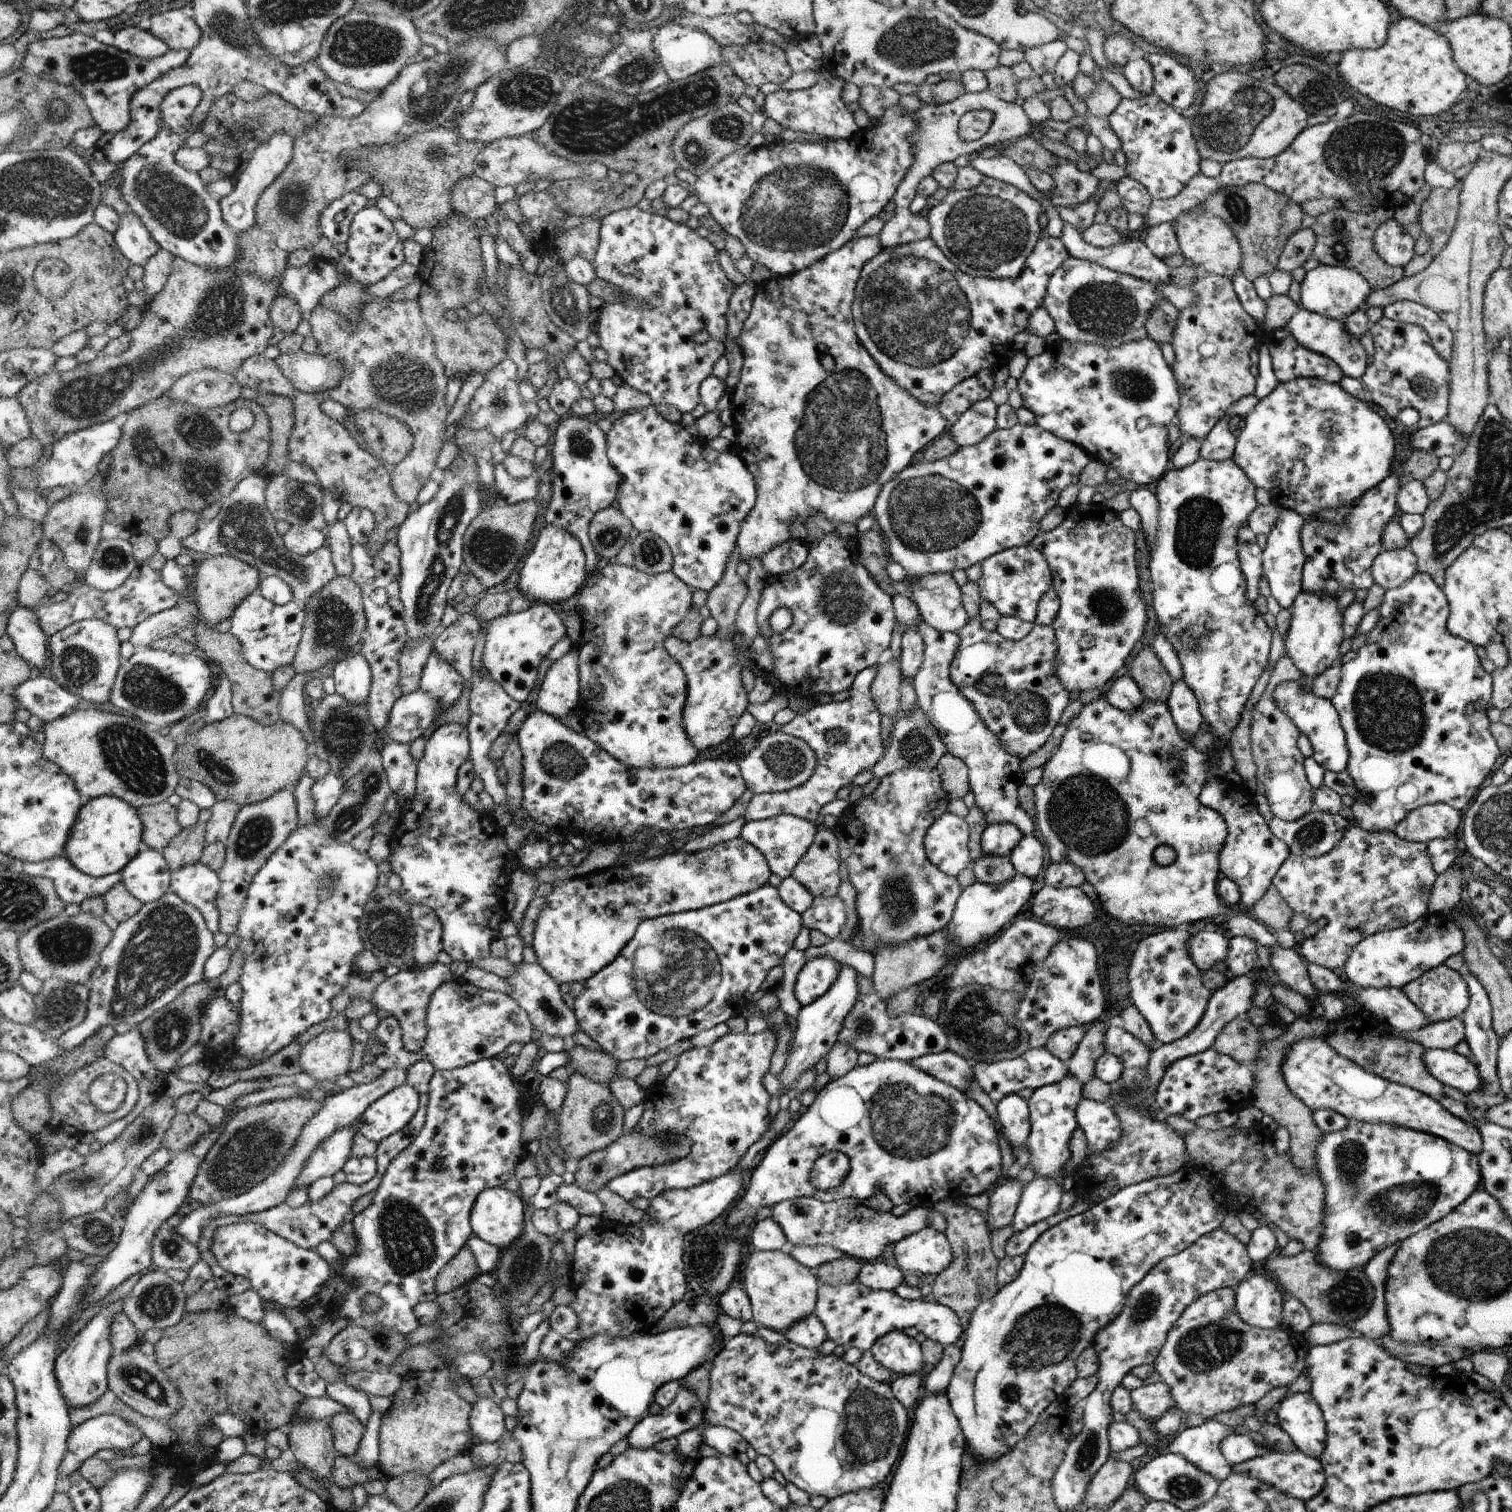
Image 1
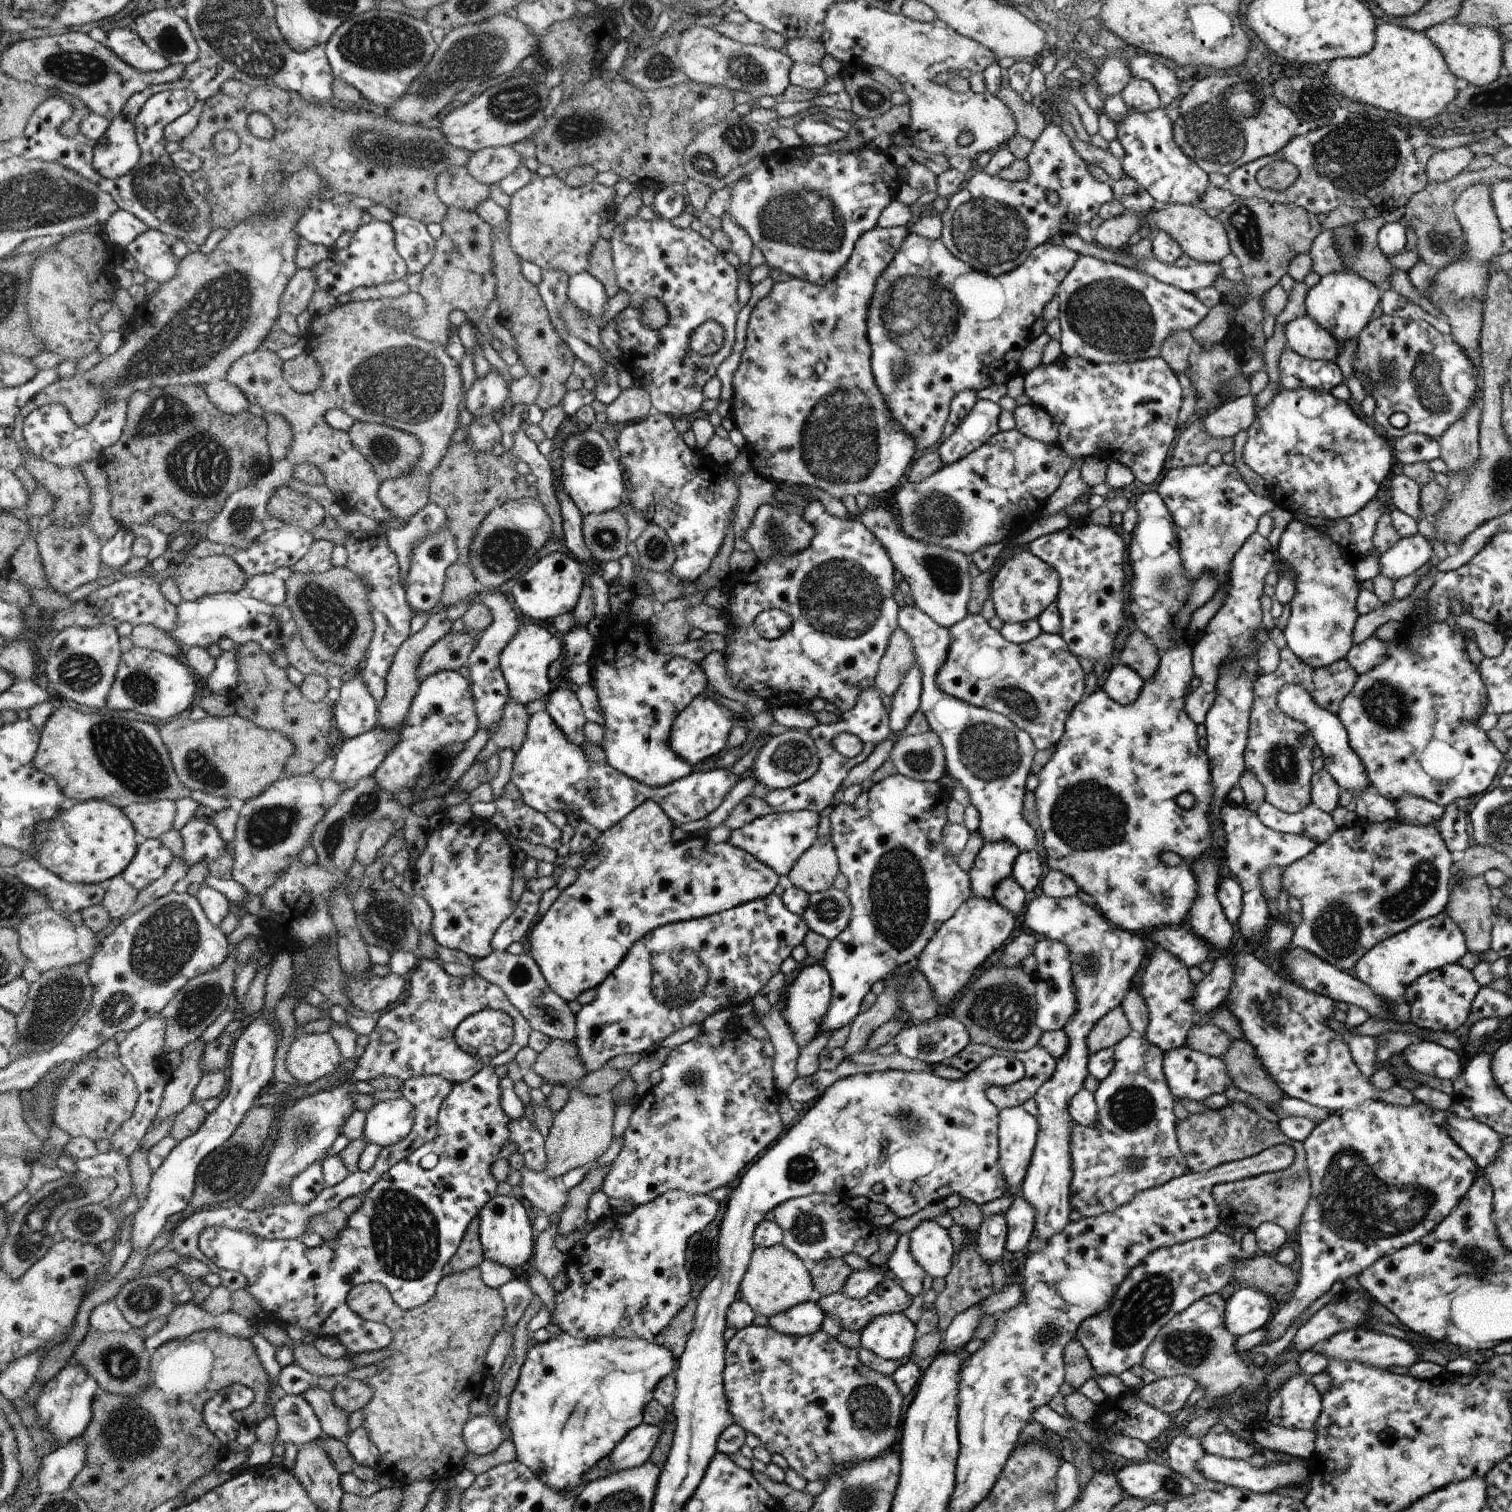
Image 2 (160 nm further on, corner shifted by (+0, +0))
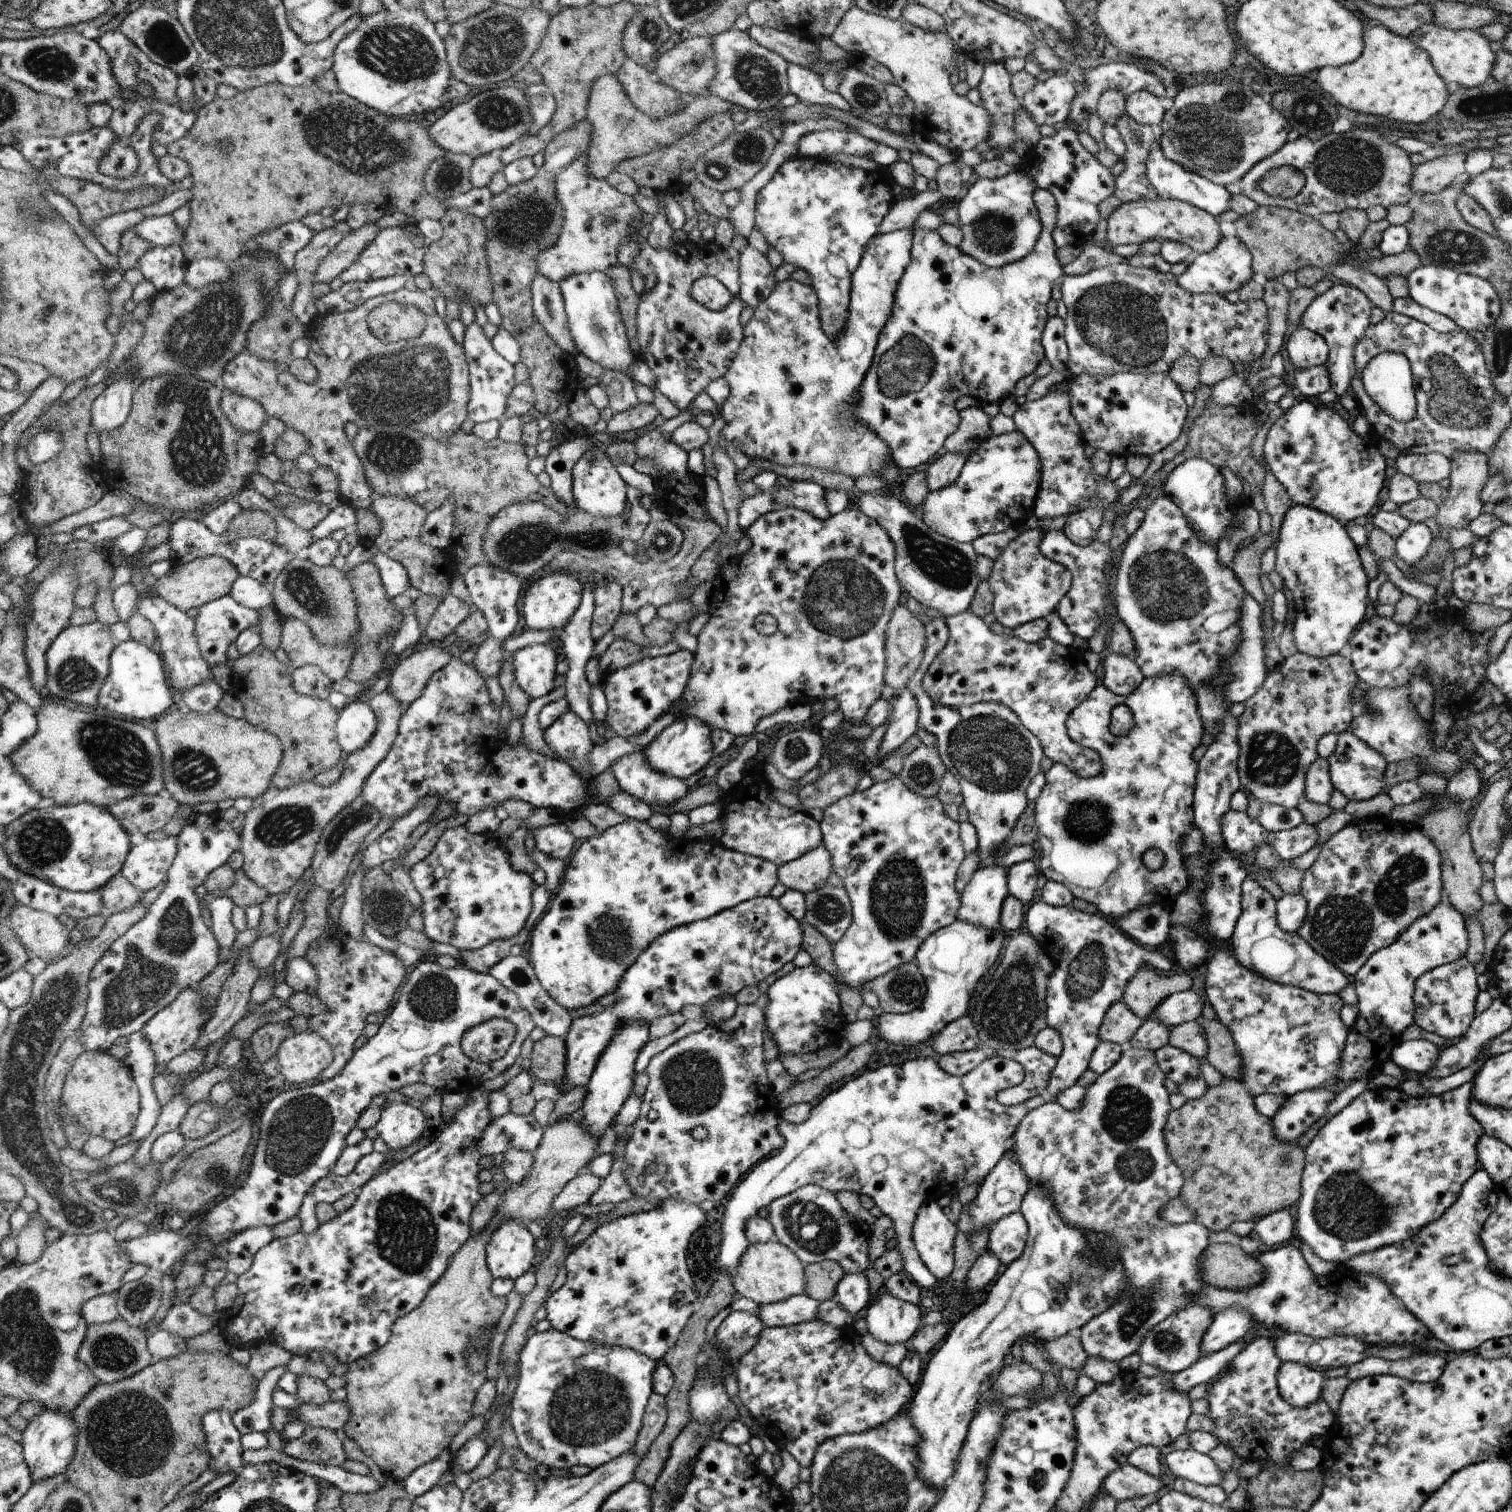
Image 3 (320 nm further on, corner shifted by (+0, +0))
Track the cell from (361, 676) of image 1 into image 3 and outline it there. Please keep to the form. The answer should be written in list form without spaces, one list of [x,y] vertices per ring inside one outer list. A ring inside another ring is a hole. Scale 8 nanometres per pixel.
[[[361,695],[351,701],[340,711],[339,743],[349,755],[363,749],[378,730],[375,711]]]

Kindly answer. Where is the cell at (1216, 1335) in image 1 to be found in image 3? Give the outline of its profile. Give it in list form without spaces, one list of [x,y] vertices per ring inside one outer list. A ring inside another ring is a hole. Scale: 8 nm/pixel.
[[[1194,1304],[1172,1313],[1146,1333],[1137,1350],[1141,1361],[1157,1366],[1164,1373],[1179,1373],[1187,1369],[1200,1358],[1201,1340],[1212,1319],[1209,1308]]]

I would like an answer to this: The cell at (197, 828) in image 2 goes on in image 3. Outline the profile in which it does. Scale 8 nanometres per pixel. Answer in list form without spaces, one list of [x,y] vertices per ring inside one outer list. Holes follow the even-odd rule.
[[[214,811],[213,813],[200,814],[195,813],[192,815],[191,819],[188,820],[179,833],[177,837],[178,840],[178,858],[174,860],[174,867],[170,870],[170,875],[168,876],[167,883],[163,888],[161,894],[157,896],[157,899],[153,904],[151,904],[146,909],[146,914],[142,920],[139,920],[134,926],[130,927],[130,930],[124,934],[122,938],[119,938],[110,950],[106,952],[104,958],[95,966],[95,969],[91,974],[91,981],[89,984],[91,995],[88,1003],[88,1014],[86,1015],[84,1024],[82,1028],[80,1028],[80,1033],[83,1034],[83,1044],[90,1051],[106,1051],[110,1052],[111,1048],[117,1044],[118,1038],[122,1038],[122,1036],[130,1036],[134,1035],[136,1031],[142,1030],[144,1026],[156,1014],[166,1008],[170,1003],[172,1003],[180,993],[186,990],[188,987],[196,986],[203,978],[206,978],[218,965],[219,962],[219,952],[222,951],[220,944],[215,939],[215,936],[212,936],[212,931],[206,924],[204,924],[204,920],[202,920],[202,914],[200,914],[200,904],[198,904],[198,898],[196,898],[196,886],[198,884],[202,884],[202,880],[206,878],[210,874],[211,871],[218,869],[222,865],[228,862],[228,858],[234,854],[234,852],[238,852],[241,850],[241,835],[238,835],[234,828],[232,827],[232,823],[225,821],[221,816],[221,812]]]

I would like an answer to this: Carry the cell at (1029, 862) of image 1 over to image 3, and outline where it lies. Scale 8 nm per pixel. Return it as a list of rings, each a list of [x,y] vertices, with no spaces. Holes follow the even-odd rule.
[[[1036,860],[1024,861],[1011,866],[1007,880],[1009,894],[1020,899],[1022,904],[1028,904],[1036,894],[1039,872]]]

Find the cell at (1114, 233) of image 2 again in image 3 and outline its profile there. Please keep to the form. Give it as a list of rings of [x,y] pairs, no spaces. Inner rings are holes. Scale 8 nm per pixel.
[[[1160,196],[1122,203],[1107,218],[1107,240],[1112,245],[1144,244],[1146,241],[1178,241],[1200,253],[1210,252],[1221,239],[1216,218],[1205,210],[1178,199]]]

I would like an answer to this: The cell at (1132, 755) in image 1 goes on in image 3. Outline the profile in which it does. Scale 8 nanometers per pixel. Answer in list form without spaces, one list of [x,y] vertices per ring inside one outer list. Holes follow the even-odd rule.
[[[1181,674],[1162,675],[1161,677],[1144,678],[1140,686],[1126,696],[1114,694],[1106,688],[1106,685],[1098,685],[1069,715],[1065,722],[1068,736],[1080,747],[1095,750],[1103,762],[1103,772],[1092,778],[1078,776],[1062,763],[1054,763],[1044,774],[1045,785],[1040,796],[1035,800],[1036,828],[1038,828],[1038,846],[1040,855],[1036,859],[1038,869],[1046,876],[1048,881],[1062,883],[1070,889],[1076,898],[1082,898],[1096,906],[1098,912],[1111,922],[1116,922],[1120,917],[1127,915],[1131,910],[1144,905],[1161,904],[1168,908],[1172,907],[1176,898],[1189,886],[1189,874],[1183,867],[1183,856],[1179,842],[1187,835],[1188,830],[1194,826],[1193,794],[1196,784],[1198,763],[1192,758],[1192,752],[1200,745],[1205,728],[1198,714],[1197,704],[1193,690],[1189,687],[1187,680]],[[1119,704],[1125,704],[1131,710],[1134,719],[1134,727],[1126,736],[1113,736],[1110,732],[1110,715],[1113,708]],[[1150,848],[1160,848],[1165,859],[1164,864],[1155,871],[1150,871],[1144,866],[1143,854]]]

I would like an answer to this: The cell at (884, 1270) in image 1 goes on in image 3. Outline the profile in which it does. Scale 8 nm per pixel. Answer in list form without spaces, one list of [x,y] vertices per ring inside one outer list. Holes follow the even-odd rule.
[[[847,1273],[842,1282],[838,1284],[834,1300],[839,1306],[856,1316],[862,1308],[870,1302],[870,1285],[864,1273]]]

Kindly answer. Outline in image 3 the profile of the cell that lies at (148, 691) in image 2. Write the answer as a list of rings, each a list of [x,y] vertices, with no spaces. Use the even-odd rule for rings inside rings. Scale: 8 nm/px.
[[[134,639],[120,643],[111,658],[111,675],[100,693],[100,706],[118,712],[128,720],[148,720],[164,715],[172,704],[172,688],[164,676],[162,656]]]

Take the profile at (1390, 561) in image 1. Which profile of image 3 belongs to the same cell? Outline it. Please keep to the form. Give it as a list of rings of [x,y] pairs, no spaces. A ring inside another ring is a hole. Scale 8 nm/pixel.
[[[1424,522],[1412,524],[1395,540],[1395,554],[1412,566],[1421,561],[1433,538]]]

